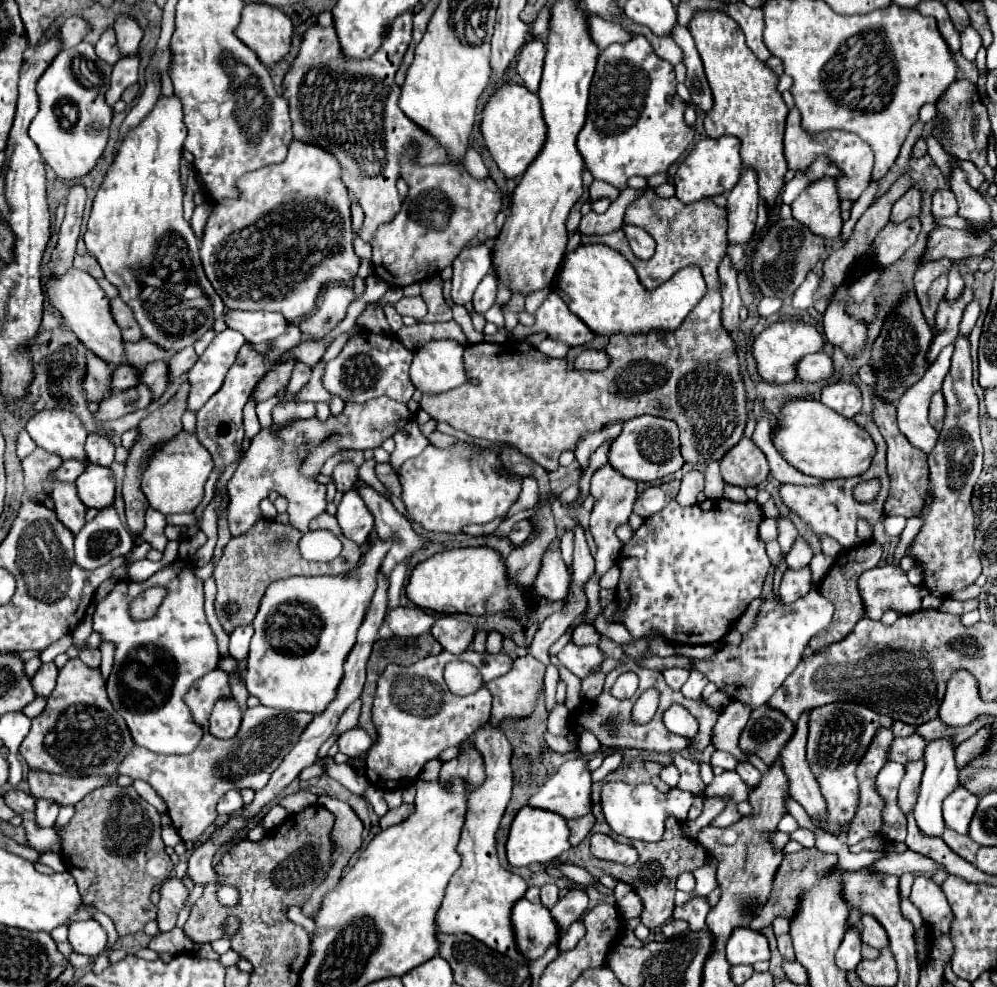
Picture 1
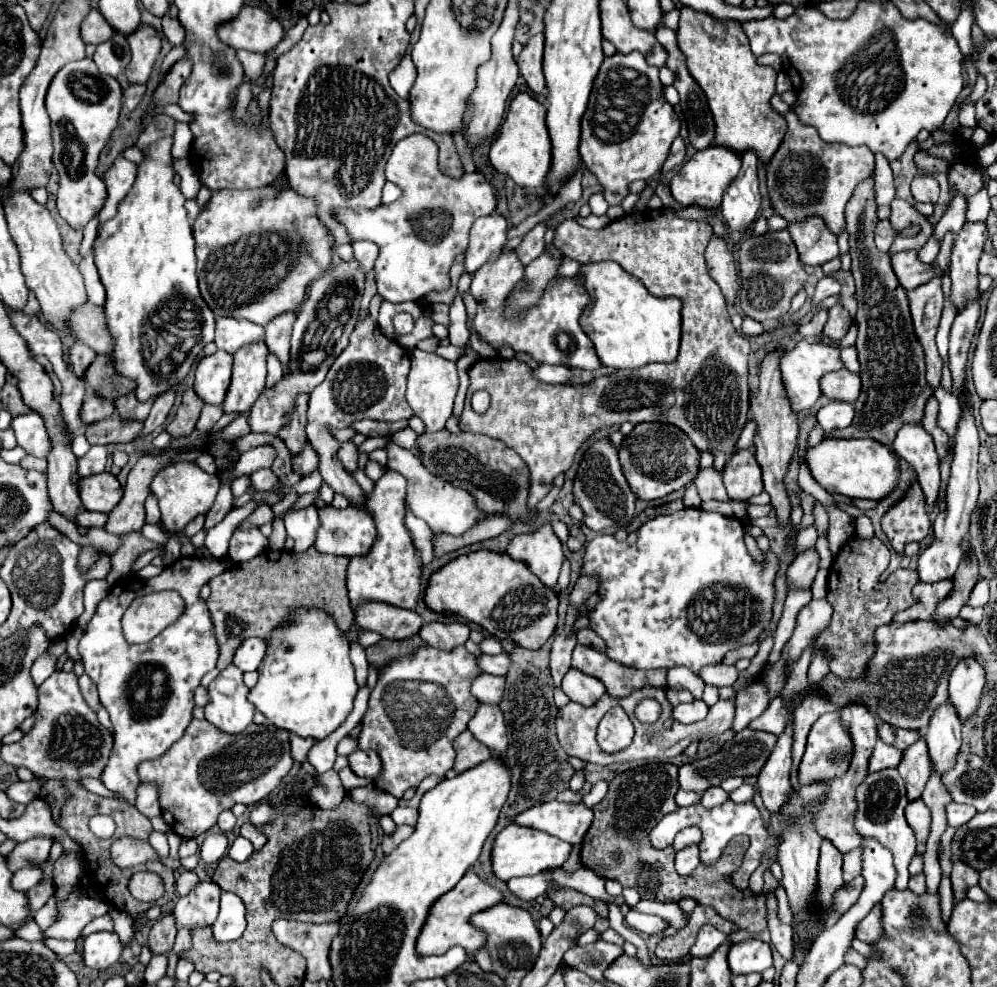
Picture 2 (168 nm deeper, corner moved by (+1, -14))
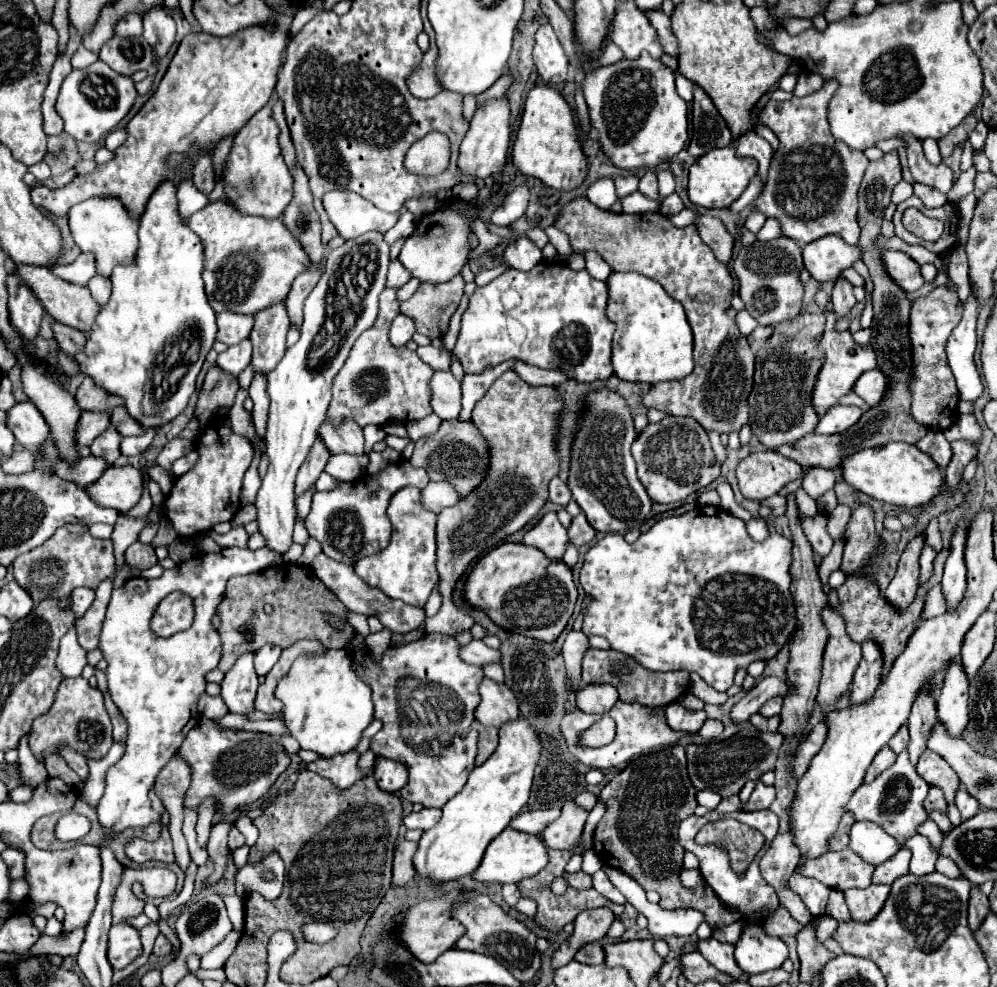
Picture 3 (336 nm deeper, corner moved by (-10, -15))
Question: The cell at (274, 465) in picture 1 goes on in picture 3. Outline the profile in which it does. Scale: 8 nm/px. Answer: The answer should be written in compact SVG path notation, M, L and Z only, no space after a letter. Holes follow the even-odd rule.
M308 538L308 542L304 544L304 554L300 556L298 564L310 564L314 560L314 556L318 556L322 552L320 544L314 540L314 538Z

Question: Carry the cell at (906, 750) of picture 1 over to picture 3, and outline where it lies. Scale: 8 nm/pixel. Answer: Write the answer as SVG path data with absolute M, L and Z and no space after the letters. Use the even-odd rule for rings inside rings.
M884 746L884 748L874 756L874 760L872 760L872 764L870 764L868 772L866 772L864 782L872 782L878 774L882 774L882 772L884 772L886 768L890 768L894 762L896 762L896 754L892 752L890 746Z

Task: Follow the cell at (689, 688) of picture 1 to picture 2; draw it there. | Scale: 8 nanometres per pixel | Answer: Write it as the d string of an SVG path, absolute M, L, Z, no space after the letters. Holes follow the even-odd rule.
M703 701L683 703L683 705L677 705L677 707L673 707L673 715L671 715L671 721L683 723L683 725L689 725L689 723L697 723L697 721L705 719L707 711L709 711L709 707L707 707Z

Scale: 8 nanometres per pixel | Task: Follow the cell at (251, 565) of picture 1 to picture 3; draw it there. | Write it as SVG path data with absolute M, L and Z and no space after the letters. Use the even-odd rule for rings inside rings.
M294 562L274 564L260 572L236 576L228 580L226 598L218 606L222 638L222 660L220 670L228 672L238 656L244 652L256 652L264 644L290 648L296 640L320 640L326 648L346 648L356 630L346 620L348 608L340 604L338 596L328 590L310 566L298 566ZM326 612L344 620L342 628L334 628L326 620Z

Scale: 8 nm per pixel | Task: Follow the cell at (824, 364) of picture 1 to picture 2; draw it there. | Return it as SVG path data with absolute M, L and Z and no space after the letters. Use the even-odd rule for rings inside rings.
M847 369L833 371L821 379L821 391L827 399L855 403L857 395L861 391L861 379L859 379L859 375L847 371Z

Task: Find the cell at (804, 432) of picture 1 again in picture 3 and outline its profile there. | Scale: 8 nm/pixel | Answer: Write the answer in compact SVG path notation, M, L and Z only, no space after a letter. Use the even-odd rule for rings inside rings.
M892 442L878 448L858 450L842 458L840 468L842 468L842 478L854 490L868 494L876 500L894 504L898 508L916 508L928 504L928 500L934 498L942 488L942 478L932 458L906 442Z

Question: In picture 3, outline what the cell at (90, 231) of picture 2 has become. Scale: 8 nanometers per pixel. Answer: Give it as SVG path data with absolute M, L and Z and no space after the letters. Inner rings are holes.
M80 254L72 264L58 266L54 272L58 276L62 276L62 280L70 280L74 284L84 286L94 276L94 272L96 272L94 254Z

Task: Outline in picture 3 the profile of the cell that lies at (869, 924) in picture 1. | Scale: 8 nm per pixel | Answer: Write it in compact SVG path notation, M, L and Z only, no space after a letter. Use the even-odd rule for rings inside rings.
M872 884L864 890L850 888L850 890L844 892L844 898L846 898L850 914L856 922L870 922L878 916L888 894L890 894L890 886Z

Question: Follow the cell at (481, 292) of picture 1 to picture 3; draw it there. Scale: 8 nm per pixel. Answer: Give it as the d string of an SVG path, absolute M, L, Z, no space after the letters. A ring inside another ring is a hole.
M518 238L510 242L504 254L500 256L502 264L516 270L532 270L540 260L542 260L540 248L536 248L528 238Z

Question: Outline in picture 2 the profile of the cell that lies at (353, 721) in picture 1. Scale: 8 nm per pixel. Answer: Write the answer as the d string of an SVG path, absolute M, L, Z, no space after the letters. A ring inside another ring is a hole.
M351 641L351 663L355 667L355 675L357 675L357 683L363 685L367 681L367 657L365 657L365 649L357 643L357 641Z

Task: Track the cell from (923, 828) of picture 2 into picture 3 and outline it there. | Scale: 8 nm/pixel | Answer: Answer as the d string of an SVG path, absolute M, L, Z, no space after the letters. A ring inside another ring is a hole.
M930 788L930 792L928 792L928 796L926 796L926 800L924 800L924 810L930 814L930 812L934 812L934 810L938 810L938 812L948 812L948 804L946 804L946 800L944 800L944 794L940 792L940 788Z

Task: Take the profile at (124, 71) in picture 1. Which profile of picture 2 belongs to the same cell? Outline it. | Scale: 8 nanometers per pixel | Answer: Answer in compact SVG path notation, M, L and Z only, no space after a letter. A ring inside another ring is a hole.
M141 23L141 27L127 37L127 43L133 51L133 59L123 75L129 83L147 83L161 51L161 33L157 33L151 25Z

